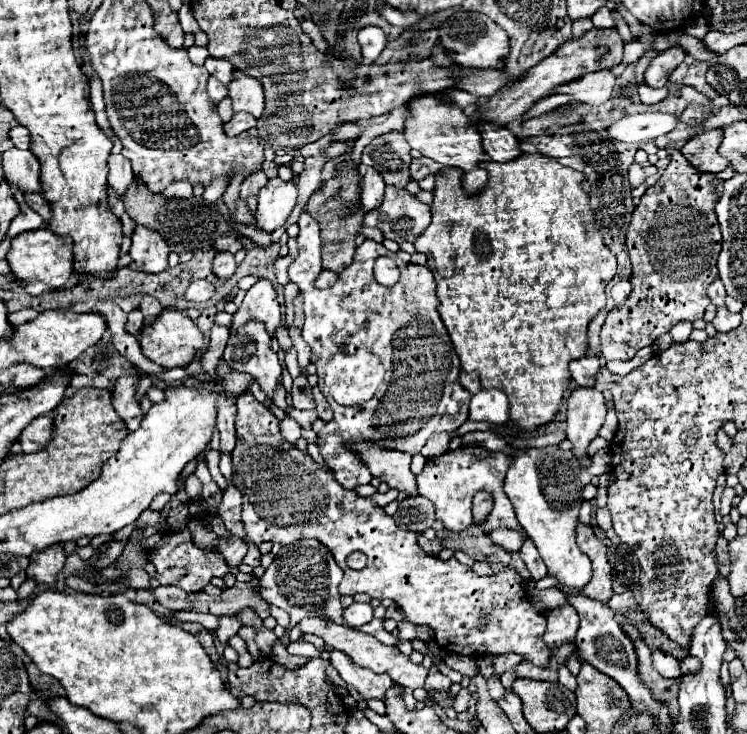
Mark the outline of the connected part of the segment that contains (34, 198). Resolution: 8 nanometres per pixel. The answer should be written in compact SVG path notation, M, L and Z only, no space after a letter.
M25 192L25 202L27 202L29 208L33 208L37 214L41 214L45 222L49 220L49 212L51 212L51 208L49 208L47 200L45 200L39 192Z

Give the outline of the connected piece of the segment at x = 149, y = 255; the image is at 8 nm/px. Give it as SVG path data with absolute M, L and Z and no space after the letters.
M137 226L131 238L133 238L133 244L129 250L129 256L131 256L129 268L149 272L149 274L167 270L169 246L159 232L149 230L145 226Z

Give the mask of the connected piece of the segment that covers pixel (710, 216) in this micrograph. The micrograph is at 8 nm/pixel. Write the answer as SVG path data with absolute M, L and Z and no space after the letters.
M679 150L671 152L667 170L655 186L647 188L627 228L625 244L633 264L633 290L621 304L617 304L609 312L605 320L605 326L601 330L601 356L605 360L631 360L639 348L651 346L677 322L693 322L703 318L703 312L711 302L707 296L707 286L717 276L717 256L721 252L721 230L715 216L715 204L719 200L721 188L723 182L717 180L715 174L701 174L691 168L691 164Z

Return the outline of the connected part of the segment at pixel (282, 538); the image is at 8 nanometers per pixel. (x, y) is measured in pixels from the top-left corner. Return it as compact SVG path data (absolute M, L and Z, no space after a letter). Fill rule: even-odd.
M253 394L239 396L237 400L237 446L233 450L233 478L235 488L243 494L243 524L247 530L247 540L253 544L273 542L273 544L291 544L301 538L315 538L327 546L333 554L335 562L343 568L345 576L339 584L341 596L355 596L357 592L365 592L371 598L391 598L403 610L405 620L413 624L429 626L437 632L435 642L453 654L463 656L485 656L485 654L523 654L529 662L537 666L545 666L549 662L551 650L543 642L545 632L545 616L535 612L531 602L521 588L521 576L515 570L501 570L493 576L477 576L469 566L457 562L457 558L439 560L431 554L425 554L417 544L417 532L401 530L391 516L385 514L381 506L377 506L371 498L363 498L354 490L345 490L333 478L331 470L317 464L305 452L285 452L283 436L279 434L277 418L259 418L247 424L247 410L267 410L261 402L253 398ZM349 552L363 552L367 556L367 568L351 570L345 560Z

